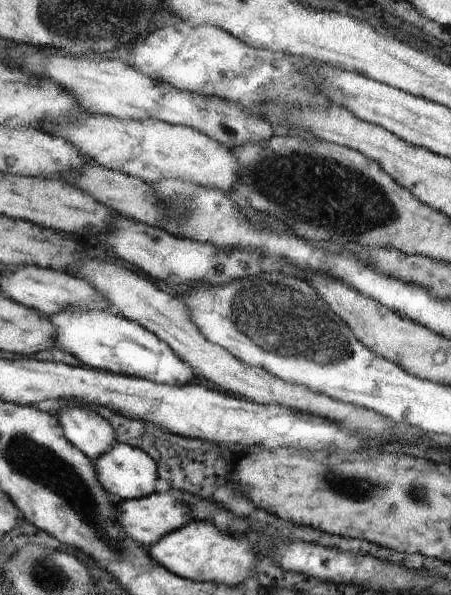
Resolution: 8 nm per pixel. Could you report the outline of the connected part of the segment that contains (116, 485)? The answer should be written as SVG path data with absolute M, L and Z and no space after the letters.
M119 443L100 456L96 465L100 483L115 500L153 495L157 464L143 450Z

